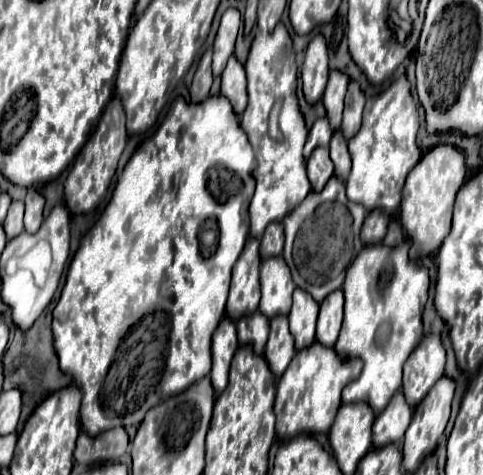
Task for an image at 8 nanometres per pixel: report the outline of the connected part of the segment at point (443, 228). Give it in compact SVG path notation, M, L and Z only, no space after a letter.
M435 145L427 151L421 161L411 169L403 187L403 201L399 207L399 221L411 241L411 257L423 257L437 253L439 245L451 229L453 201L467 175L465 155L453 145Z

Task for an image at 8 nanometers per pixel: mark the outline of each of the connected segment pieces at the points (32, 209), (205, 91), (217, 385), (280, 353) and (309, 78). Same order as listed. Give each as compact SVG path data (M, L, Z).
M29 189L25 197L25 231L35 233L43 221L43 205L45 197L37 189Z
M205 51L203 57L199 59L199 65L197 65L197 71L193 75L193 83L189 87L189 93L191 93L191 99L195 103L207 99L209 95L209 89L211 89L211 51Z
M223 317L219 327L213 333L211 339L211 351L213 351L213 367L211 367L211 383L215 393L219 395L227 387L227 375L229 375L229 363L233 353L237 351L237 331L235 321L229 317Z
M275 317L275 321L271 321L271 333L265 345L265 359L271 371L277 377L281 377L293 355L295 347L293 347L293 335L289 333L287 317Z
M315 35L305 49L305 63L301 69L303 93L309 103L321 99L327 85L329 65L327 65L327 45L323 35Z

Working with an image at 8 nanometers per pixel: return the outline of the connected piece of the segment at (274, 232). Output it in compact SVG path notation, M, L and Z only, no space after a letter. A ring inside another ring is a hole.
M275 221L267 225L265 235L261 239L261 259L281 255L281 251L283 251L283 223Z

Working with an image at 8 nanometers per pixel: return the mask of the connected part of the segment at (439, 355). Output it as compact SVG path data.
M429 333L413 349L411 357L405 361L403 367L403 393L411 407L415 407L427 395L427 391L443 375L443 369L445 369L445 349L441 337Z

